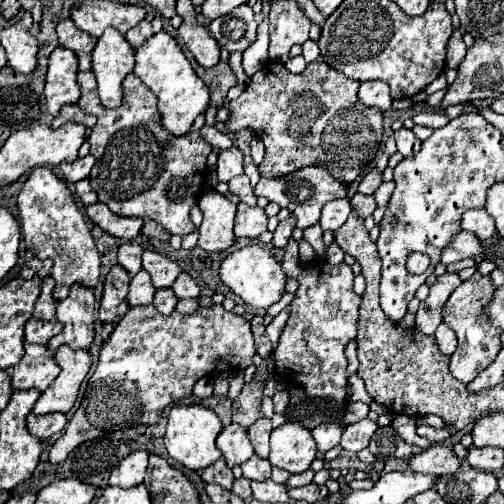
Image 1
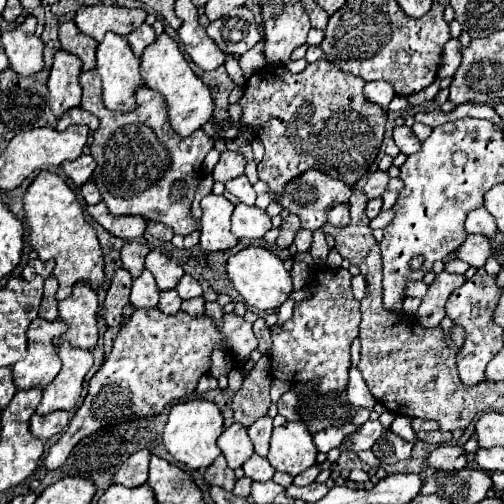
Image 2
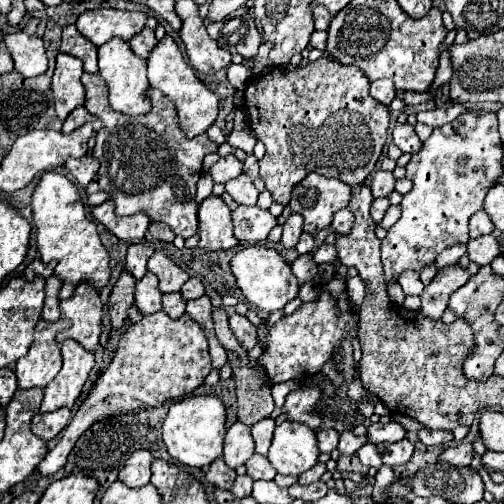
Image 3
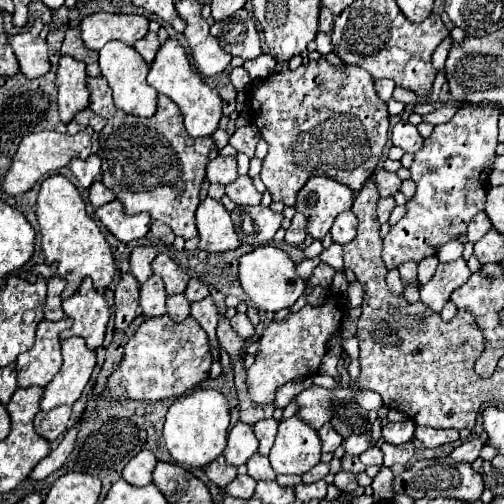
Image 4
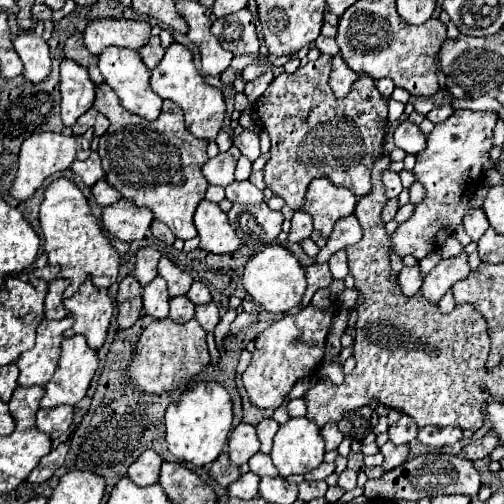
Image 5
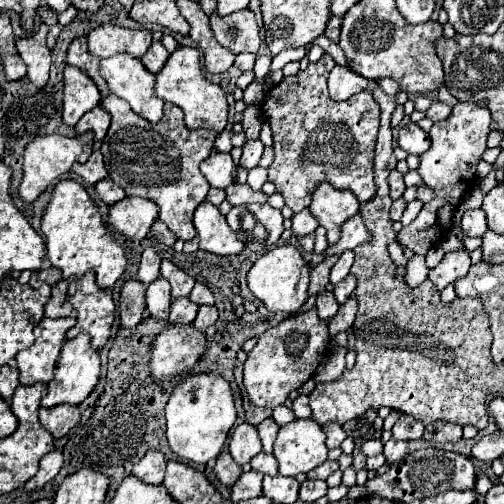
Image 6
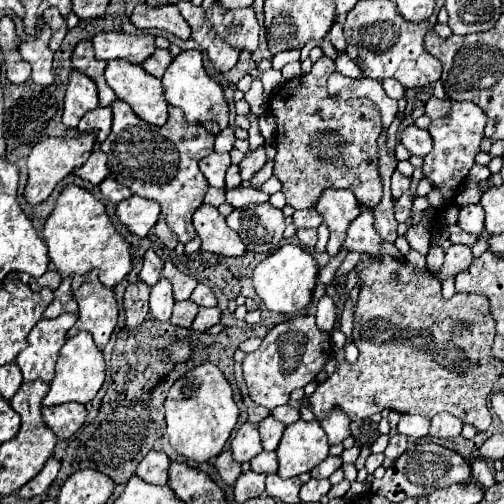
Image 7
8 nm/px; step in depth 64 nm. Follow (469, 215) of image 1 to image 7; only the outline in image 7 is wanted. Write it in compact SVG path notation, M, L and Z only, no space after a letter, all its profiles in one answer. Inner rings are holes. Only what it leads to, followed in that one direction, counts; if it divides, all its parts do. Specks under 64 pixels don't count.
M468 204L460 208L458 224L464 232L480 236L484 232L484 210L480 204Z

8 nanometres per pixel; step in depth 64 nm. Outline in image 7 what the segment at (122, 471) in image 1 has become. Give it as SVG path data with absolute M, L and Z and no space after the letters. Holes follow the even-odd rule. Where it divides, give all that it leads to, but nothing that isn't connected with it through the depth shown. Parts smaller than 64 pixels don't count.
M148 452L144 460L136 468L136 476L146 480L148 484L166 484L168 480L170 458L164 452Z

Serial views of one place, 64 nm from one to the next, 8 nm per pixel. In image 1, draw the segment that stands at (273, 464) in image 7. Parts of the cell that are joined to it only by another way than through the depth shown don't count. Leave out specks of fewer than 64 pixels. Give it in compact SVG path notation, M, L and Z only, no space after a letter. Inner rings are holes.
M252 456L248 462L242 464L242 472L248 480L268 480L270 468L270 460L262 460L258 456Z

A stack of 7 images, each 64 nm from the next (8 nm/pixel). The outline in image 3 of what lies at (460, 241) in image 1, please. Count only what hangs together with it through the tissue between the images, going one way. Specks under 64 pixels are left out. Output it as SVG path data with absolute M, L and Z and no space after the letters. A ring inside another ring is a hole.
M478 236L472 238L468 242L468 252L466 252L468 260L478 264L478 266L486 266L492 262L494 256L498 256L498 244L494 236Z

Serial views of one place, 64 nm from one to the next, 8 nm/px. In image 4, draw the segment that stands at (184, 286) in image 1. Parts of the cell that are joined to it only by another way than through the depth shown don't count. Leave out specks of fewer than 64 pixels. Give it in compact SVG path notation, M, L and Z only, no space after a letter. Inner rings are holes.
M192 278L192 280L188 282L188 286L186 286L184 296L186 296L190 302L196 302L196 300L202 300L202 298L208 296L208 288L206 288L206 284L202 284L200 280Z

